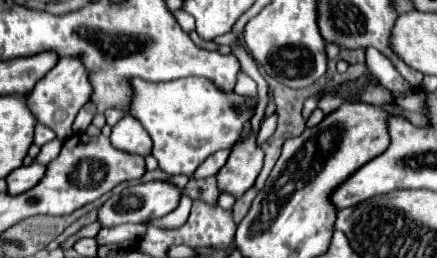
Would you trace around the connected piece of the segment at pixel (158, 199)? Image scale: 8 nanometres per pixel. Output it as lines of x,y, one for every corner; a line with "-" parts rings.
146,182
124,188
120,194
110,196
98,210
98,224
100,226
120,226
120,224
148,224
156,218
164,218
170,214
180,202
180,190
168,182

